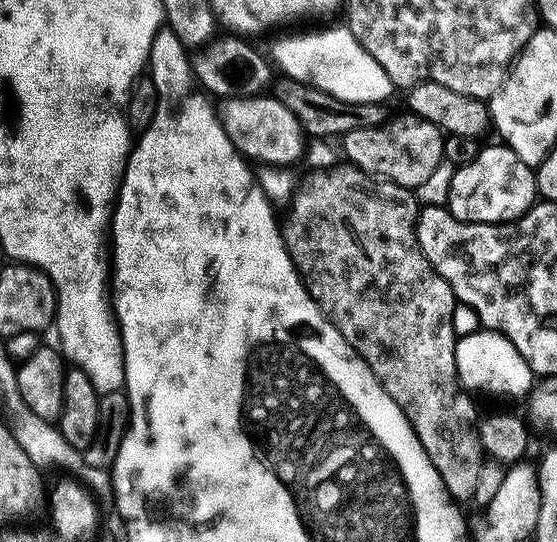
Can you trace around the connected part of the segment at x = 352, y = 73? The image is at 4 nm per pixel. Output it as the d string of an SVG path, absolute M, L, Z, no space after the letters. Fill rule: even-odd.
M349 26L341 27L314 28L311 32L290 32L287 36L278 36L268 51L269 59L292 79L298 80L294 82L299 85L323 91L346 103L381 104L389 101L396 89L388 74L384 74L384 66L380 66L364 46L360 46Z

